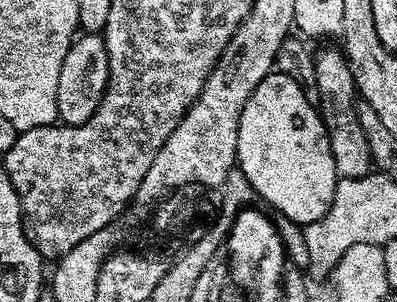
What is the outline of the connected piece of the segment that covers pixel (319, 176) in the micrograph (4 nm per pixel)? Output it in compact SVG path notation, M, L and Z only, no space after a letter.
M274 70L263 78L263 82L259 82L259 86L255 86L255 94L251 94L240 116L237 161L256 195L260 199L265 198L290 222L304 226L319 221L333 201L339 177L325 122L320 118L314 101L307 99L304 90L286 73Z

